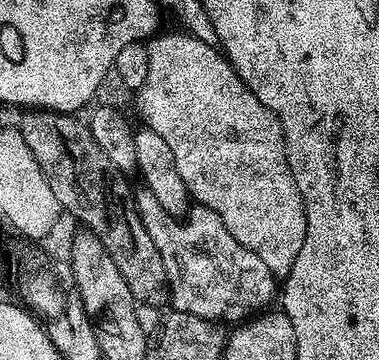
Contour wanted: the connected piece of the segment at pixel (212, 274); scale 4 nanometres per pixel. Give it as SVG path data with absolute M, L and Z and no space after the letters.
M139 189L134 192L134 196L141 225L145 227L145 233L149 233L159 254L165 291L167 287L168 293L171 294L170 306L174 310L189 313L193 317L213 319L223 325L235 325L262 312L274 295L276 298L277 276L269 269L269 265L265 265L265 261L261 261L261 257L257 257L257 253L253 253L253 249L245 249L245 245L241 245L241 241L237 241L237 237L233 237L233 233L225 229L221 217L217 217L213 209L195 205L186 212L185 217L176 217L161 205L157 205L157 197L153 197L153 193Z

